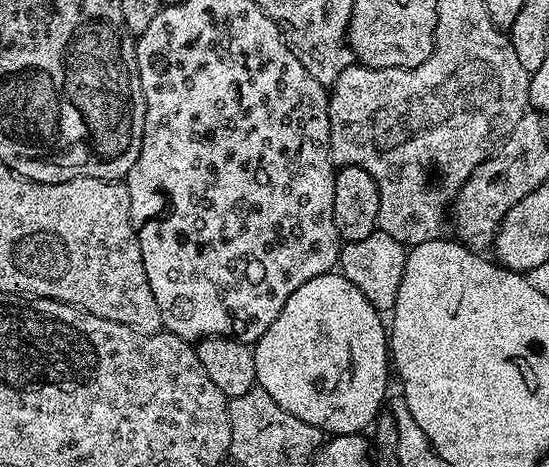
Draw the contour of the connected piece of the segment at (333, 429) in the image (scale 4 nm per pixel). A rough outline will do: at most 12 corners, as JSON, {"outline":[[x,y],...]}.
{"outline":[[339,272],[254,342],[257,386],[325,434],[390,393],[390,333]]}

